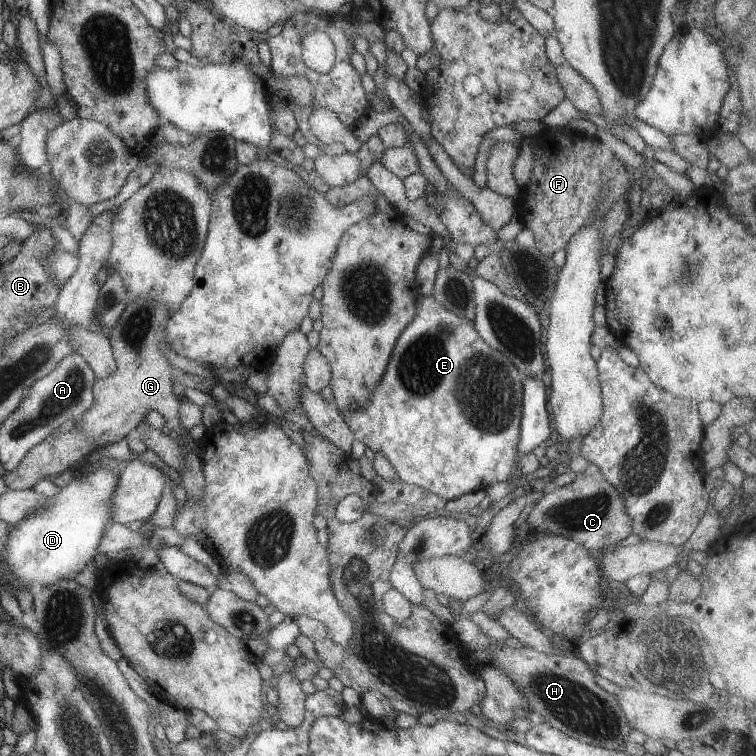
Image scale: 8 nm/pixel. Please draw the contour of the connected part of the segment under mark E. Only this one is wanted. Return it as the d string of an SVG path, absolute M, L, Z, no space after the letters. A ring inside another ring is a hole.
M419 296L418 303L415 304L415 315L413 320L405 326L405 330L399 334L399 338L395 340L393 345L392 354L389 354L389 362L385 366L385 372L383 372L383 378L381 382L377 384L377 388L373 390L373 394L369 396L369 400L363 404L361 410L351 410L351 412L345 412L344 422L349 426L353 437L357 440L361 440L365 445L377 447L377 450L385 456L395 475L402 482L413 484L420 487L422 490L439 496L442 500L452 501L467 493L473 493L475 491L484 491L491 484L504 482L511 476L509 472L515 468L517 464L517 454L515 454L515 446L520 434L520 420L522 416L522 392L523 392L523 376L517 372L513 367L513 364L504 358L489 346L485 345L485 342L481 341L481 338L477 335L472 322L461 320L456 316L453 316L451 312L441 304L438 304L433 300L432 296ZM457 392L463 394L463 398L467 398L471 402L471 412L469 416L463 412L461 404L459 404L459 398L457 398Z

